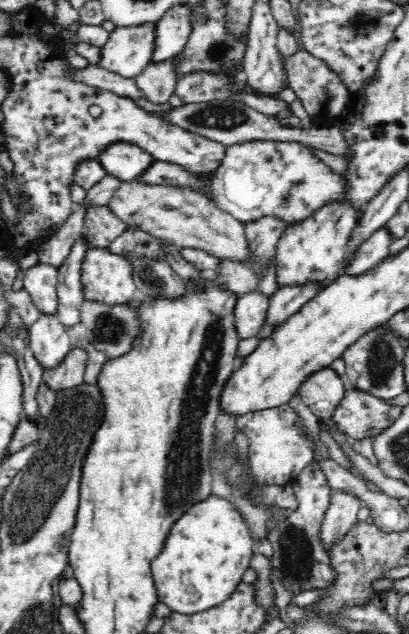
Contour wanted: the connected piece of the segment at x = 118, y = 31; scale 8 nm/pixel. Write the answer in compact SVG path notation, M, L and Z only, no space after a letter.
M158 20L140 26L117 26L101 48L99 66L126 78L135 78L153 61L158 48L157 28Z

